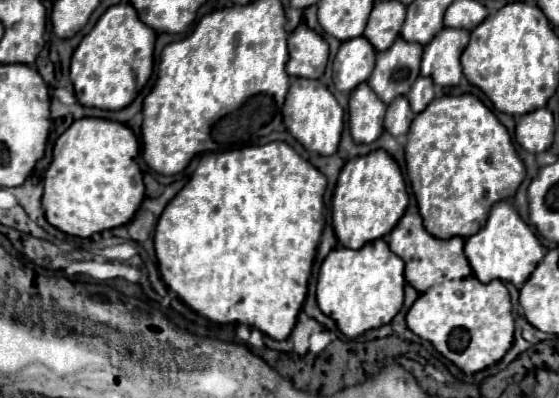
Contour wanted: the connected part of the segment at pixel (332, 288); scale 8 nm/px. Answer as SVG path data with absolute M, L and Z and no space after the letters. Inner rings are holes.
M383 239L365 243L361 249L335 247L323 261L317 277L319 309L335 319L341 333L357 337L367 329L389 323L403 305L403 261Z

